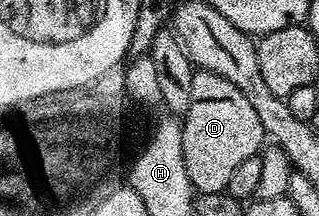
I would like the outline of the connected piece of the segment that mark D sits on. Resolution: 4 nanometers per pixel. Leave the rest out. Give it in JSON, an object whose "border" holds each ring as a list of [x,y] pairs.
{"border":[[[196,71],[193,72],[190,83],[190,107],[182,114],[181,139],[186,175],[193,190],[197,194],[222,193],[227,190],[230,175],[234,175],[234,167],[240,166],[245,159],[257,156],[261,152],[266,134],[258,115],[254,112],[254,107],[250,107],[250,99],[246,99],[246,95],[242,95],[242,91],[234,87],[234,83],[213,73]]]}

